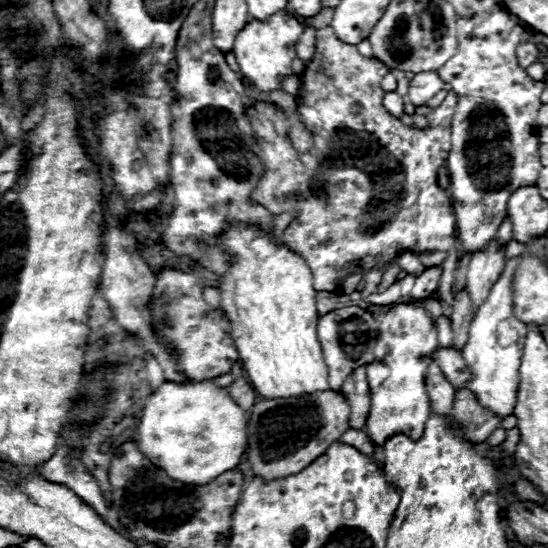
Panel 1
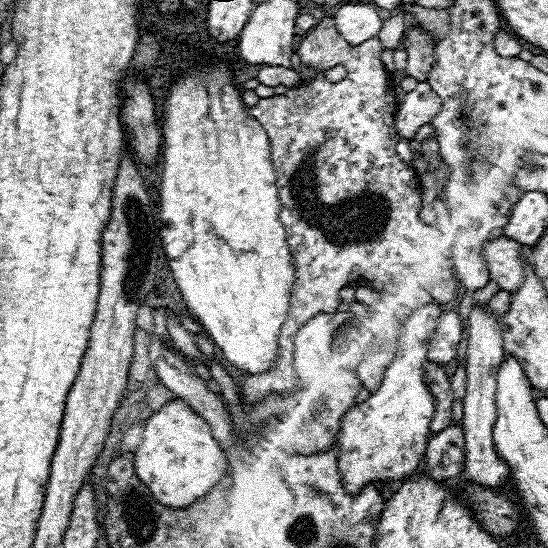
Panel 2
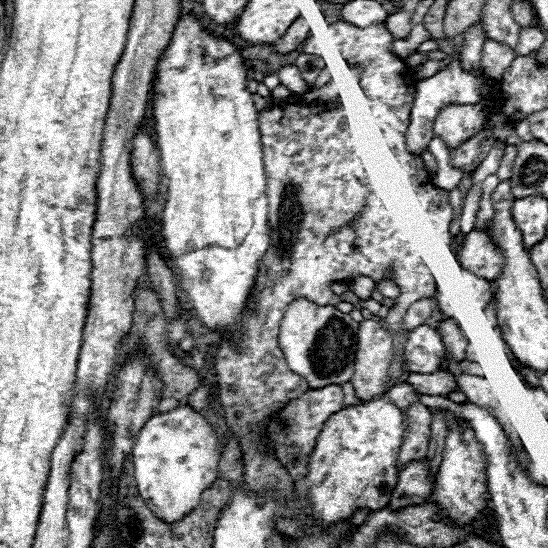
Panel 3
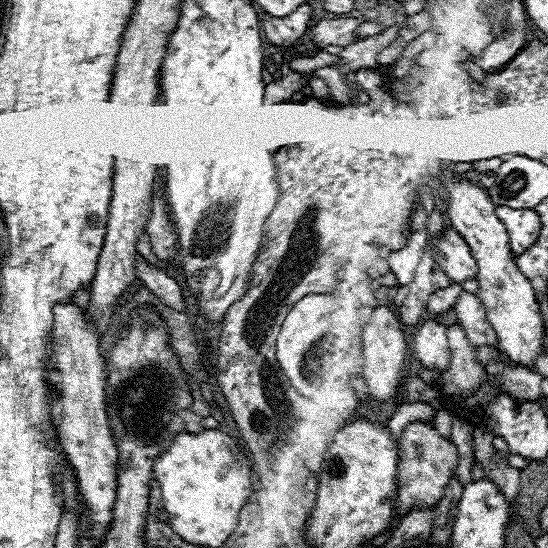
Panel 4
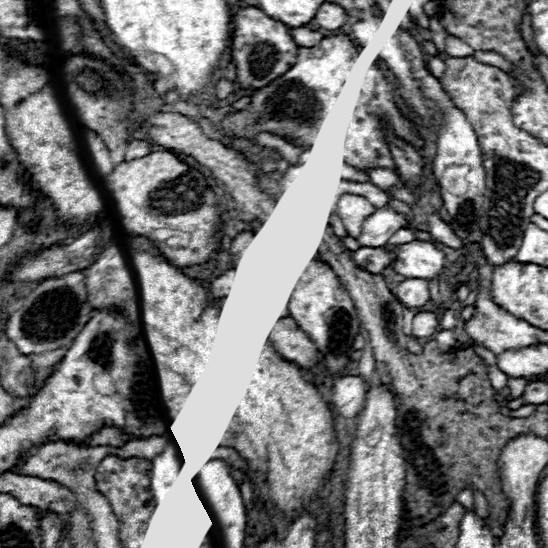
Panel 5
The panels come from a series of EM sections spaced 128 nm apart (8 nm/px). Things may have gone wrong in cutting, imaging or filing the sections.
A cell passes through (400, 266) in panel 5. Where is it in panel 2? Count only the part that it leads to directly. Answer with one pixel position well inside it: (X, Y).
(506, 260)

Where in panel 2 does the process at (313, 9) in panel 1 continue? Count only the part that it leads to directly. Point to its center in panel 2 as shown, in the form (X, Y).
(304, 23)

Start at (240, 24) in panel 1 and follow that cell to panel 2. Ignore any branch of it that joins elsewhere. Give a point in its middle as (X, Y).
(229, 7)

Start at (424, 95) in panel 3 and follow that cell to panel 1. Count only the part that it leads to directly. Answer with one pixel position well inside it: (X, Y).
(424, 86)

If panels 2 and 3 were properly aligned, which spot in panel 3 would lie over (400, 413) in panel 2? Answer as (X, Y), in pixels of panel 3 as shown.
(381, 427)

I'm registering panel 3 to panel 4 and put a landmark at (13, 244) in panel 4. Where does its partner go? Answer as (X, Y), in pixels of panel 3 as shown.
(3, 233)

